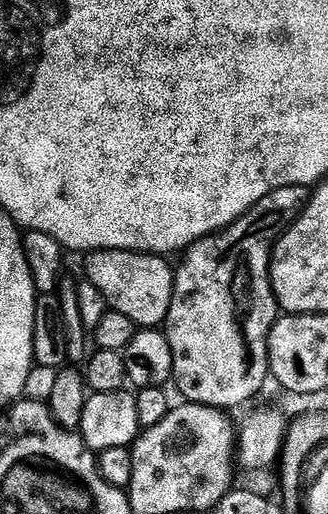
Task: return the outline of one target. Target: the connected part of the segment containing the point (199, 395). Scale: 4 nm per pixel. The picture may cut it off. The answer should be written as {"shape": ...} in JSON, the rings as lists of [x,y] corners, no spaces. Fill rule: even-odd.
{"shape":[[[304,187],[281,189],[279,193],[271,193],[269,197],[258,202],[245,217],[239,217],[233,225],[221,229],[211,237],[203,237],[187,250],[185,257],[188,258],[181,263],[180,269],[178,265],[174,273],[170,311],[162,326],[174,359],[172,381],[180,388],[180,393],[184,396],[181,398],[185,402],[232,411],[235,405],[246,404],[263,387],[264,380],[269,380],[268,332],[272,330],[278,316],[270,276],[269,247],[280,240],[280,236],[292,224],[309,196],[309,190]],[[243,313],[252,317],[248,325],[240,322]]]}

